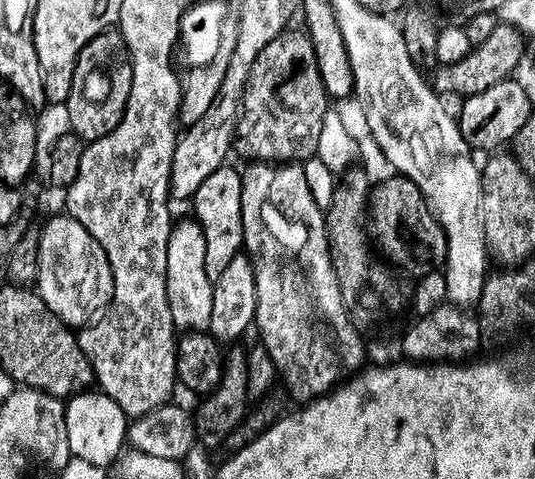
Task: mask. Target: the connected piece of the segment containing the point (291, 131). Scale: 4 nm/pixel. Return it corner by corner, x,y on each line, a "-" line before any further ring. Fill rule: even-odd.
287,30
276,36
256,57
256,65
248,73
248,81
242,97
241,115
234,131
233,150
243,155
246,161
305,161
315,158
320,141
320,125
328,110
328,96
322,84
320,69
314,56
313,43
305,30

